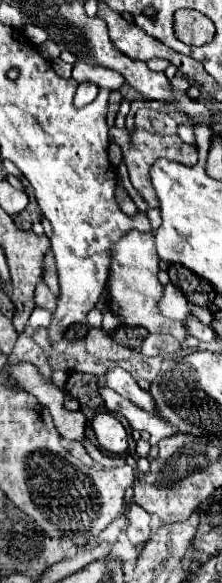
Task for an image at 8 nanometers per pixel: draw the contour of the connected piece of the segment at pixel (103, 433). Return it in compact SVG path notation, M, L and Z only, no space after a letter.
M100 413L92 421L94 433L100 441L100 445L110 453L124 453L126 451L126 429L122 423L112 417L110 413Z

